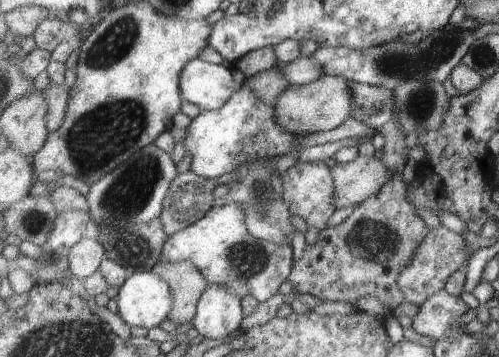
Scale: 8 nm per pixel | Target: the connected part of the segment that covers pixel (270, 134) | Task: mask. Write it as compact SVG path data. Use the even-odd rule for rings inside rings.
M241 88L221 110L200 110L186 128L183 140L191 156L190 169L213 183L223 174L235 172L245 158L270 158L289 154L299 136L293 136L280 122L273 105L263 102L251 88Z

